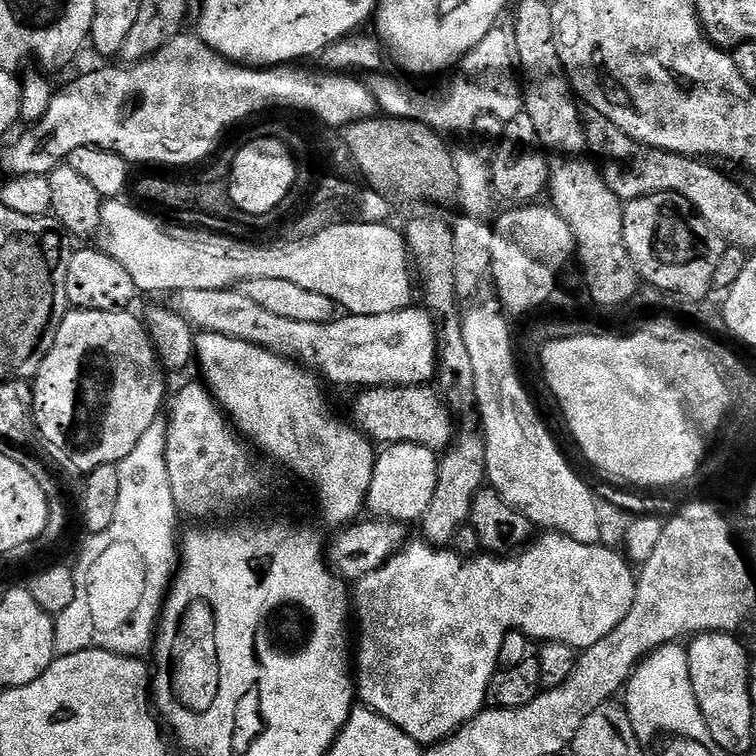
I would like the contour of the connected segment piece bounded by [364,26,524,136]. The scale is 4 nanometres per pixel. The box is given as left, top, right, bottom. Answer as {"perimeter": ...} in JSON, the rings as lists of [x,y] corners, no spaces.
{"perimeter":[[[497,26],[474,46],[468,55],[462,59],[459,65],[460,77],[458,77],[449,88],[448,92],[442,97],[430,94],[420,94],[410,92],[404,88],[396,79],[386,76],[384,72],[371,73],[365,77],[365,84],[375,96],[377,109],[389,119],[412,120],[424,124],[436,132],[446,136],[458,134],[460,132],[471,133],[476,127],[476,119],[479,116],[493,116],[502,121],[512,120],[515,116],[524,112],[524,94],[522,91],[522,80],[518,75],[518,57],[514,51],[516,47],[516,33],[511,27]]]}

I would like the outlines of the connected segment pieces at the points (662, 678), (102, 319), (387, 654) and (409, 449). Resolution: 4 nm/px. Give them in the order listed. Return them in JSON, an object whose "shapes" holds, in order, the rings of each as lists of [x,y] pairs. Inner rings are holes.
{"shapes":[[[[679,643],[665,644],[652,655],[644,657],[623,689],[622,703],[642,742],[649,742],[659,732],[672,732],[668,734],[685,740],[697,740],[700,744],[710,741],[710,730],[702,718],[702,710],[698,706],[698,698],[694,698],[690,682],[688,649]]],[[[81,308],[69,310],[65,314],[62,326],[58,330],[58,338],[54,338],[54,346],[50,350],[50,354],[46,354],[42,366],[37,370],[34,377],[32,393],[34,394],[36,430],[39,439],[44,439],[52,447],[53,454],[66,467],[73,468],[74,471],[81,472],[81,474],[92,472],[98,466],[106,466],[107,464],[119,465],[120,461],[130,454],[130,450],[134,450],[134,446],[138,446],[142,434],[146,434],[146,430],[150,430],[150,426],[154,426],[154,422],[161,419],[160,407],[163,404],[165,407],[166,404],[166,396],[164,400],[165,369],[162,367],[161,360],[156,354],[156,348],[149,336],[149,329],[146,327],[145,321],[143,319],[140,321],[138,317],[131,316],[132,314],[128,310],[123,312],[91,312]]],[[[551,530],[540,535],[515,554],[471,558],[453,550],[437,550],[427,542],[412,542],[381,568],[363,576],[354,588],[354,620],[360,623],[360,641],[354,644],[359,703],[394,722],[398,730],[406,730],[421,746],[440,744],[484,711],[488,688],[500,668],[502,642],[511,632],[520,632],[533,642],[566,642],[577,650],[602,642],[626,618],[634,602],[637,577],[633,565],[603,543],[574,542]]],[[[390,444],[377,455],[366,508],[373,517],[397,522],[419,521],[426,514],[438,486],[437,453],[417,444]]]]}

